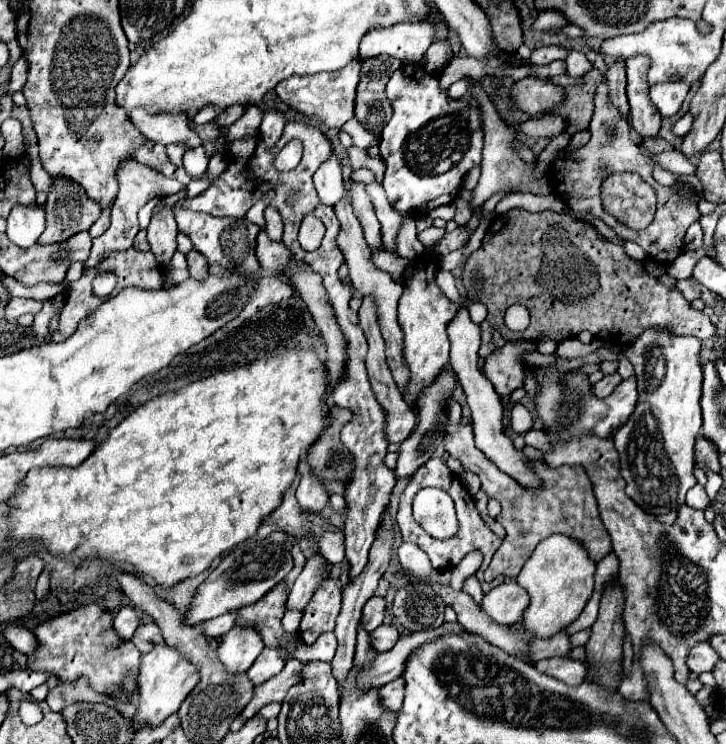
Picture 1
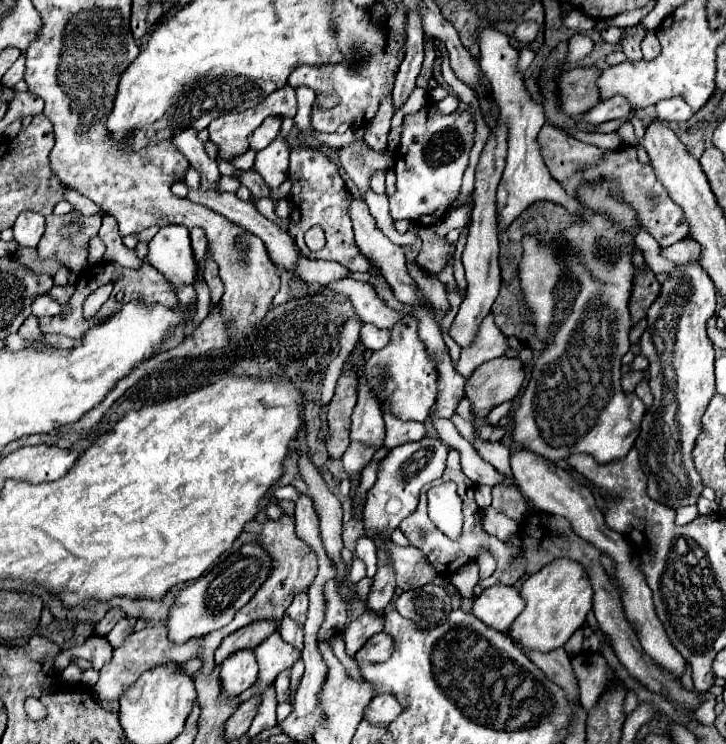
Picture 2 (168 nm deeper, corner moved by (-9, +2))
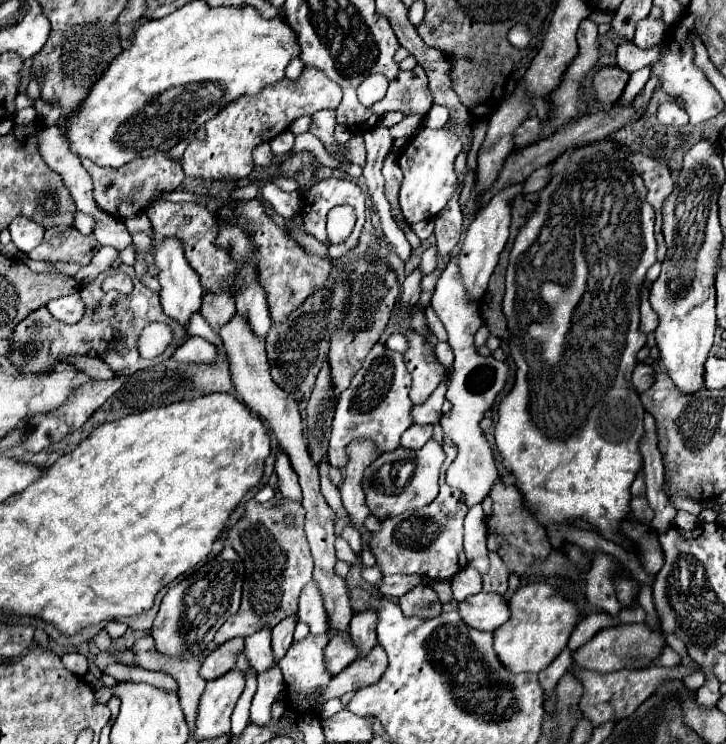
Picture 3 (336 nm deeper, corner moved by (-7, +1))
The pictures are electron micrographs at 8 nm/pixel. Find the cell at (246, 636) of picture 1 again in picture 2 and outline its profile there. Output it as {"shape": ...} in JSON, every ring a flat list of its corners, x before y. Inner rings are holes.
{"shape":[[253,650,237,652,221,664,221,690,227,696,239,696,257,680,257,662]]}

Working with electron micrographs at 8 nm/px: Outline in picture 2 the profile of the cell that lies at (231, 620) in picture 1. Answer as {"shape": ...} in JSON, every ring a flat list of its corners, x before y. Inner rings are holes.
{"shape":[[163,624,143,628,141,632,133,632,131,636,125,638,125,642,119,648,115,648,113,660,99,670,101,676,99,676,99,682,93,686,93,694,97,696,97,700,119,700,121,692,125,692,125,688,129,688,129,684,133,684,143,672,147,672,155,666,161,666,161,664,169,664,169,662,181,664,189,658,195,658,197,648,199,648,197,642,199,642,199,638,193,642,189,640,185,644,175,644,167,638]]}

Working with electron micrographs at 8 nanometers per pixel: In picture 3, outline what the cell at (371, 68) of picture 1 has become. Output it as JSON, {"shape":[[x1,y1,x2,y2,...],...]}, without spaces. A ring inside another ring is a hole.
{"shape":[[389,153,383,161,383,177,385,177,385,195,391,203,391,213,399,221,397,193,399,193,399,185,401,185,401,179,403,179,403,171,401,171,401,167,397,163,397,157,393,153]]}

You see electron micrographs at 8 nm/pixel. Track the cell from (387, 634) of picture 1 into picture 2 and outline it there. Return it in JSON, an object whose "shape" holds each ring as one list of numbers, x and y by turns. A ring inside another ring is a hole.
{"shape":[[379,632,377,636,373,636,355,656,357,662,369,662,369,664,381,664,385,660,389,660,393,652,393,642,389,640,389,636,385,636,385,632]]}

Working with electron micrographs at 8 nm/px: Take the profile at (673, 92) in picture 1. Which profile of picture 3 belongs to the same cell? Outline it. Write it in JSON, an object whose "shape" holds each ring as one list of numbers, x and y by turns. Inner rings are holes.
{"shape":[[675,101,661,103,657,109,657,119,661,125,677,125,677,127,687,125,687,121,689,121,685,109,679,107]]}

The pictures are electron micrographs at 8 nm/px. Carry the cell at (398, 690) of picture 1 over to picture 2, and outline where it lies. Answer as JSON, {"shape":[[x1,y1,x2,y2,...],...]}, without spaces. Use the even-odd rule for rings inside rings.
{"shape":[[375,696,365,708,363,720,367,720,373,726,385,726,397,718,397,712,401,712,397,700,393,700,391,696]]}

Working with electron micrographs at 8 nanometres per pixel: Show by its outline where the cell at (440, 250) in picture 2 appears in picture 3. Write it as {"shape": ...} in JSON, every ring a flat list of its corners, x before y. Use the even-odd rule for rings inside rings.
{"shape":[[413,269,411,275,407,275,405,279,405,285,403,285,403,295,401,295,401,307,407,309,407,307,413,307,419,297,421,297,421,279,423,279,423,273,421,269]]}

